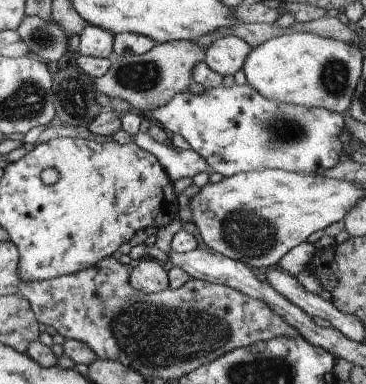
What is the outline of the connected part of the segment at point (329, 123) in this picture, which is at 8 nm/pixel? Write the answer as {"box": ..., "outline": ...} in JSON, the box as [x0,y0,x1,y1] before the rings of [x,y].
{"box":[146,84,344,178],"outline":[[[250,84],[230,88],[216,86],[205,88],[200,94],[189,91],[176,94],[166,105],[146,114],[163,131],[178,133],[191,149],[200,154],[209,165],[210,172],[220,173],[224,178],[237,173],[278,168],[291,172],[316,174],[340,163],[339,151],[342,145],[338,135],[343,130],[344,116],[324,108],[305,108],[262,97]]]}

